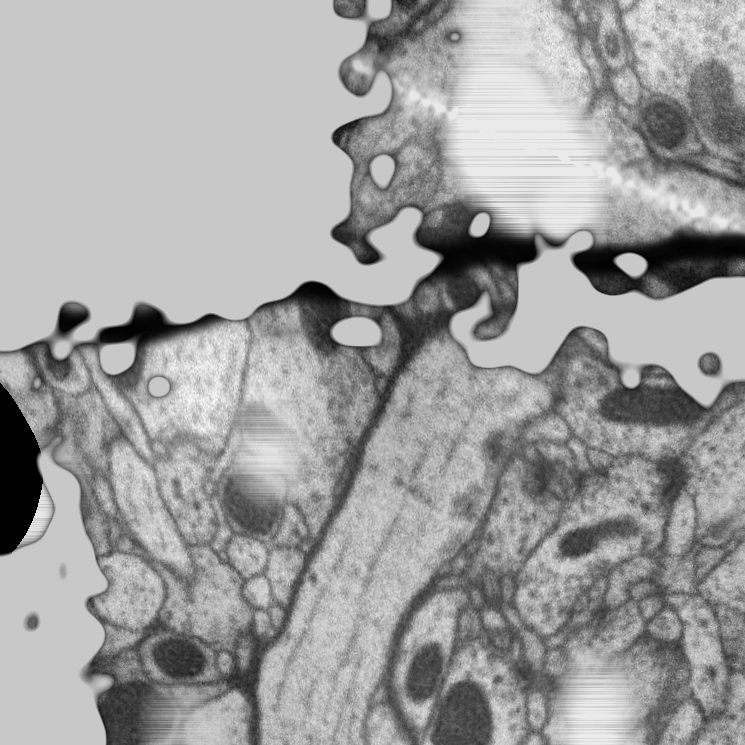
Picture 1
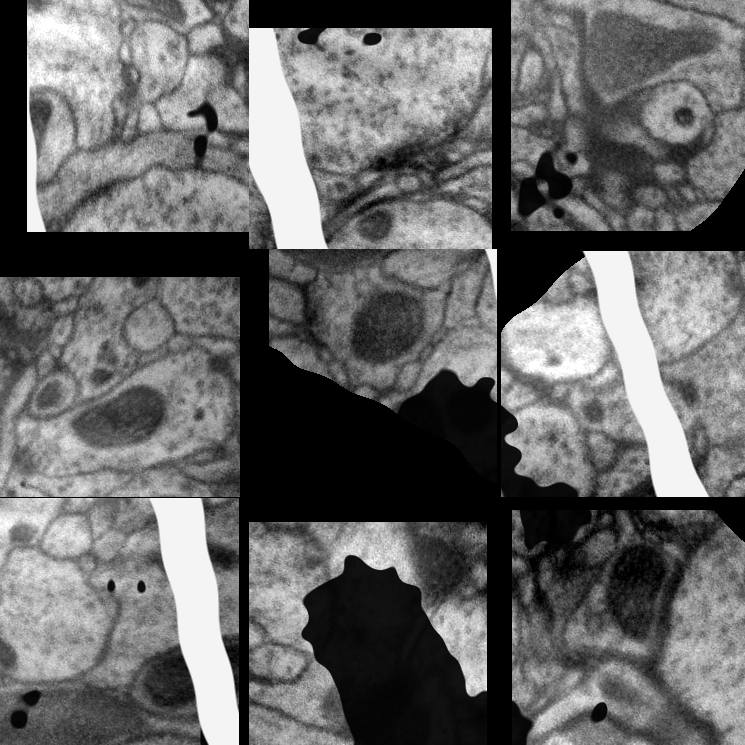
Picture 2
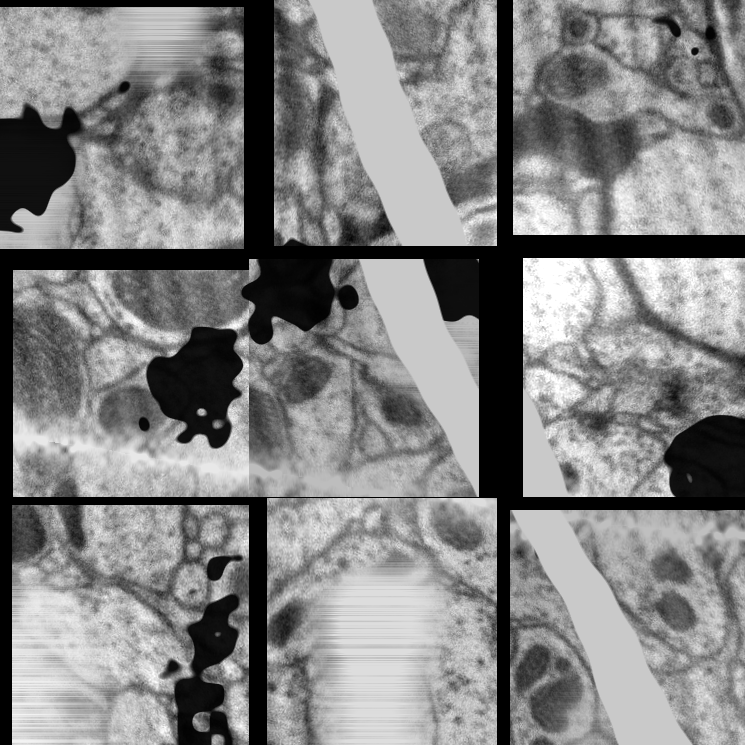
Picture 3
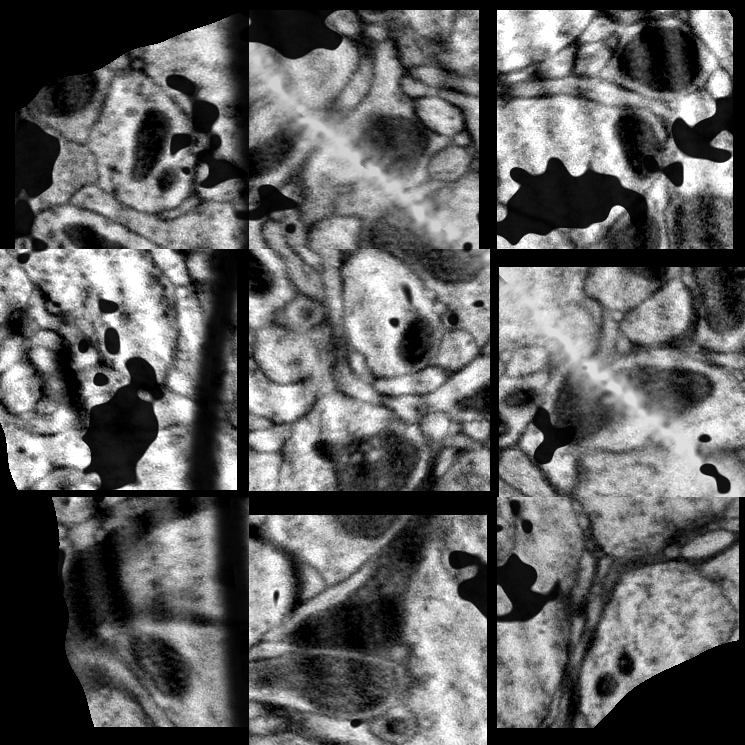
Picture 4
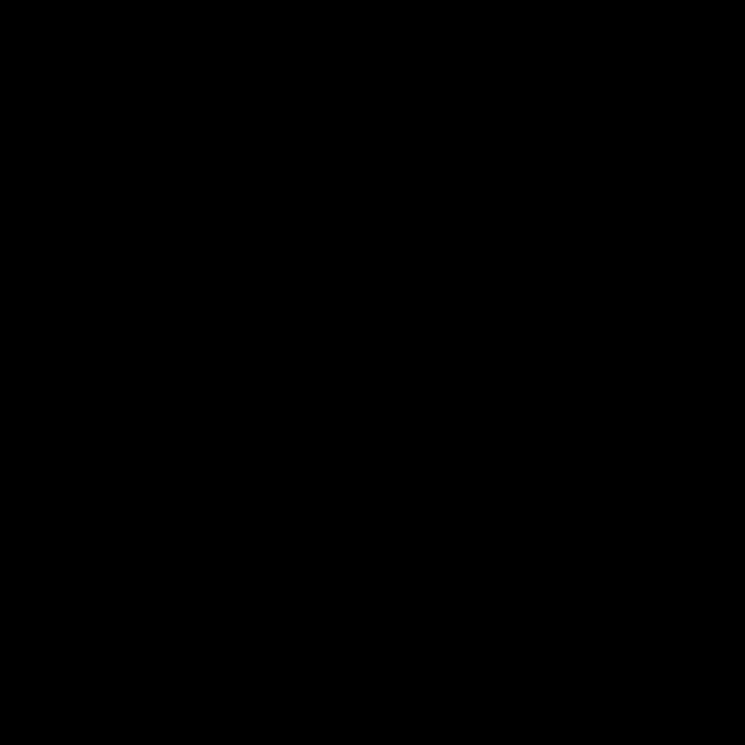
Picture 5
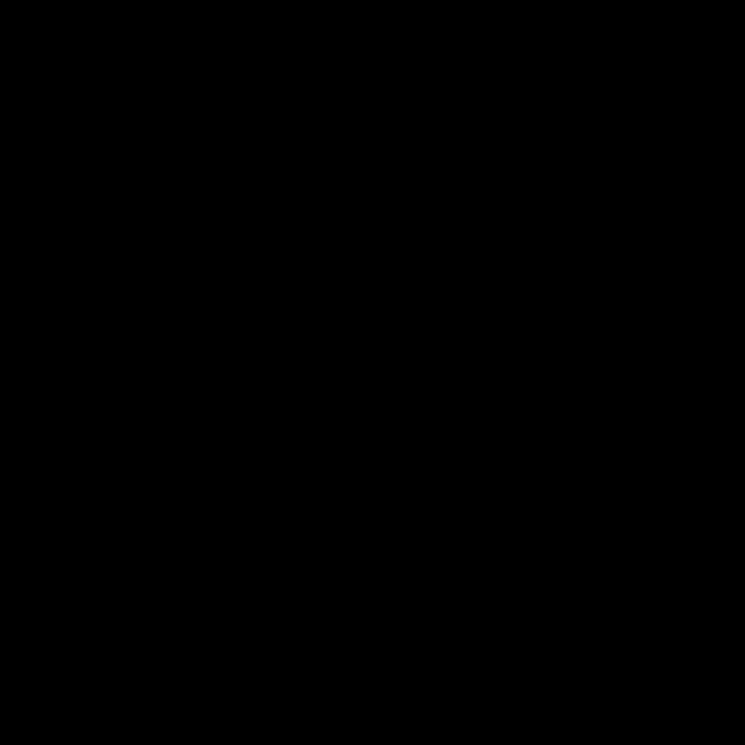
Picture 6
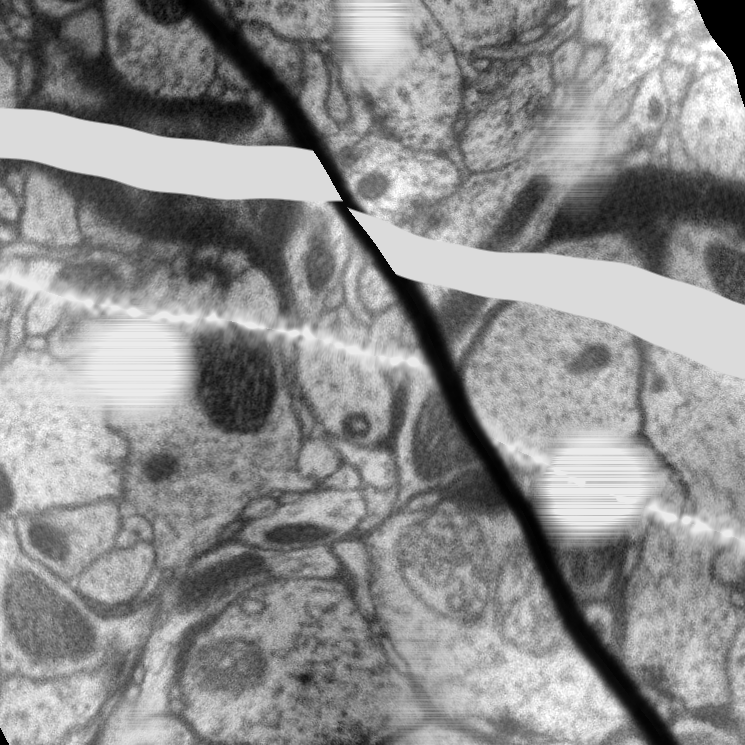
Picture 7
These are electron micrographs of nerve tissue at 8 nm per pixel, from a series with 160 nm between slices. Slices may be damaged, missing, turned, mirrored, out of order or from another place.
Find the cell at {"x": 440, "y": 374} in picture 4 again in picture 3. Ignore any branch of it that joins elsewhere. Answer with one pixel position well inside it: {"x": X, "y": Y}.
{"x": 382, "y": 370}

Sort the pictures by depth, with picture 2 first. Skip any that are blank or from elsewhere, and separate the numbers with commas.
2, 3, 4, 7, 1

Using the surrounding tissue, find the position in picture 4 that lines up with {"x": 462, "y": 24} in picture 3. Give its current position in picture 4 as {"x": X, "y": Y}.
{"x": 555, "y": 645}

